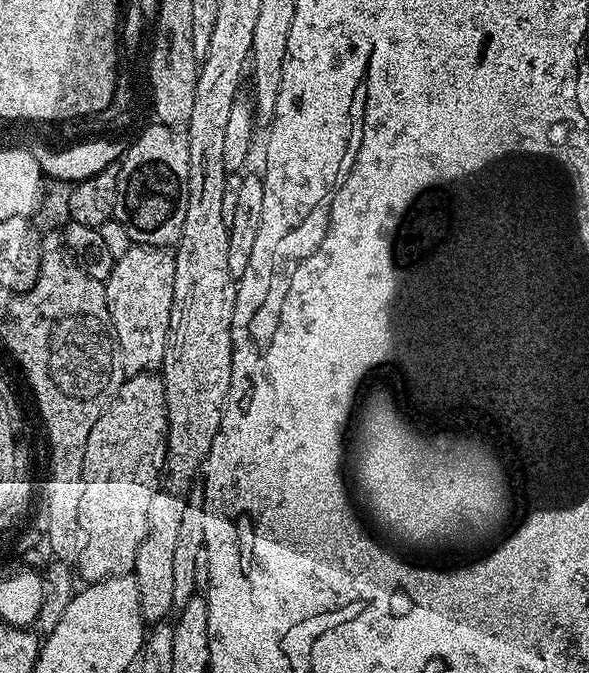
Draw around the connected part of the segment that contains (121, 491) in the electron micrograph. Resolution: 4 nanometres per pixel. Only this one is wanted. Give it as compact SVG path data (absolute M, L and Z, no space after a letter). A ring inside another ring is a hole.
M137 372L125 379L124 385L112 399L108 409L94 422L90 438L86 438L84 459L84 489L82 503L78 506L78 522L82 543L78 565L78 576L88 584L115 576L130 576L136 571L138 546L148 533L148 515L152 495L162 484L162 473L166 468L168 455L168 411L163 375L151 372Z

